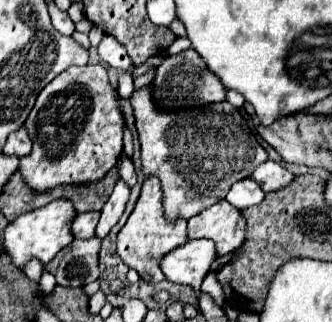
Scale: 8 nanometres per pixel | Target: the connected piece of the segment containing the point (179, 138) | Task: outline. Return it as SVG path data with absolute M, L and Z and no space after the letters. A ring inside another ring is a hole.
M144 86L134 90L130 96L130 104L136 116L136 128L140 136L140 154L142 154L142 170L144 176L156 176L162 182L162 204L164 216L168 222L176 222L178 218L190 220L194 214L200 214L208 206L222 200L230 186L242 178L248 178L252 170L268 160L266 150L260 146L256 132L250 128L248 120L242 116L238 108L230 102L214 102L204 108L188 108L188 110L156 110L152 106L152 86Z

